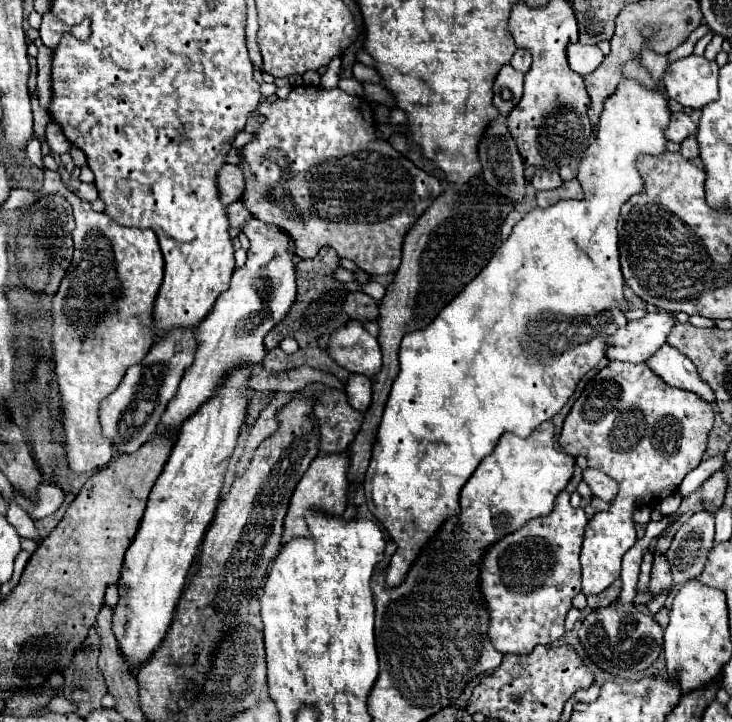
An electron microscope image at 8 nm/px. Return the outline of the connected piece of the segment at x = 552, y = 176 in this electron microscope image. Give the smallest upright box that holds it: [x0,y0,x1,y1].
[532,169,562,191]

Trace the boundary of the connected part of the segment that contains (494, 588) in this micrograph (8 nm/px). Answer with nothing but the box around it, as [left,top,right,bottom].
[480,491,588,655]

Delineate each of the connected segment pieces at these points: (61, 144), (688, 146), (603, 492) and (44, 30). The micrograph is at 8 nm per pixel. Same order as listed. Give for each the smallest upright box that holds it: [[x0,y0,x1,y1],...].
[[46,119,72,155],[680,137,698,159],[584,469,618,501],[40,11,70,49]]

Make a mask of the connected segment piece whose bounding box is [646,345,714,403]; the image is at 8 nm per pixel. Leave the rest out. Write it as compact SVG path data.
M663 345L646 363L668 385L692 391L692 393L700 395L704 401L714 403L714 393L712 393L710 385L700 379L692 361L678 349L670 347L670 345Z

